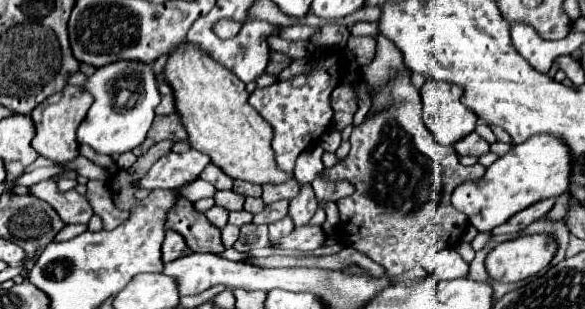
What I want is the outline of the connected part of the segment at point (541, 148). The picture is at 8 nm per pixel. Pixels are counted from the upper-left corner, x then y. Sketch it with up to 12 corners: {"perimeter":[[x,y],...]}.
{"perimeter":[[535,135],[457,185],[477,231],[567,189],[569,151]]}

